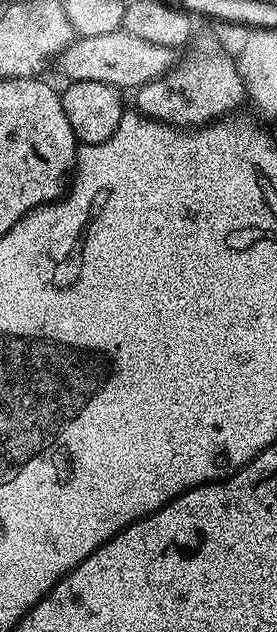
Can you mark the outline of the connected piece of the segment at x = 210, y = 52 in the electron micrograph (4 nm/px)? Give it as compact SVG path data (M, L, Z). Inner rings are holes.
M202 36L193 41L185 49L186 57L179 59L174 67L169 68L160 78L140 86L133 93L133 107L141 112L147 120L159 120L165 124L173 124L176 128L201 128L203 124L212 124L223 118L229 117L233 108L238 108L247 103L246 87L242 76L238 73L235 57L226 53L226 48L218 40L210 36Z

